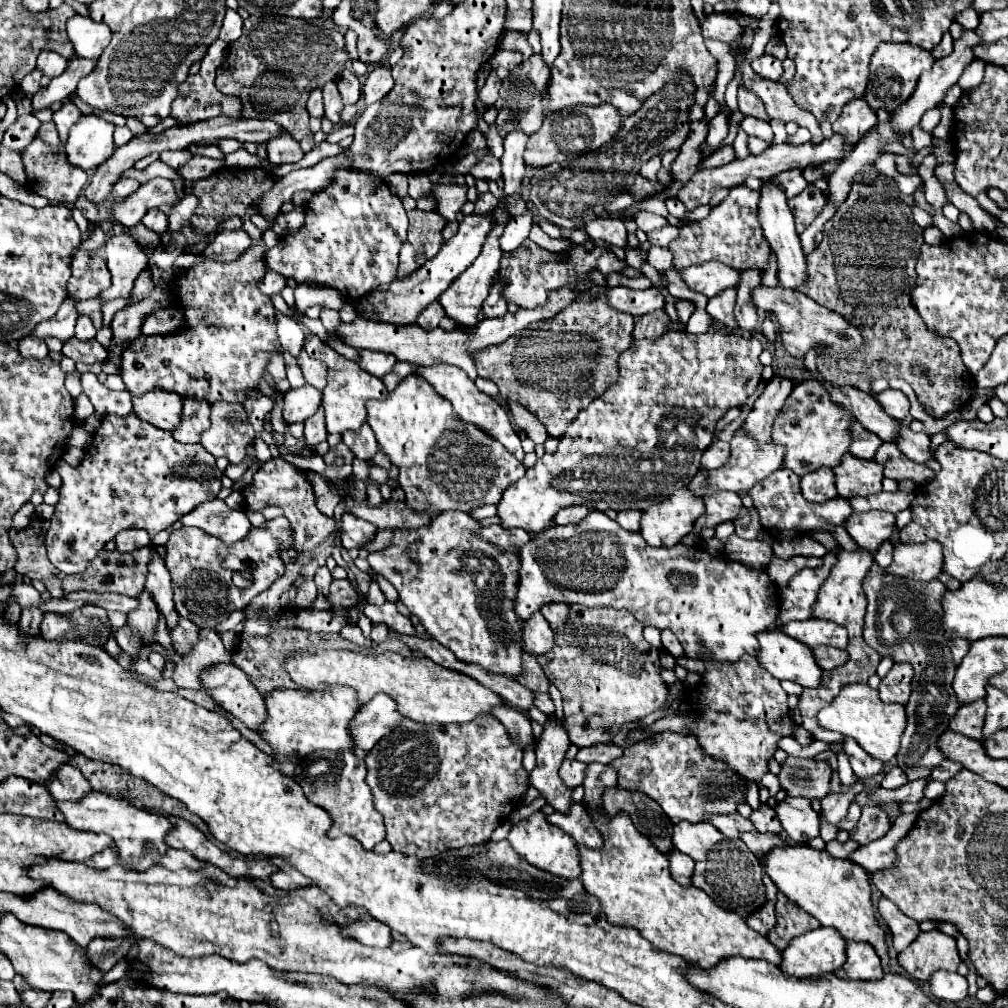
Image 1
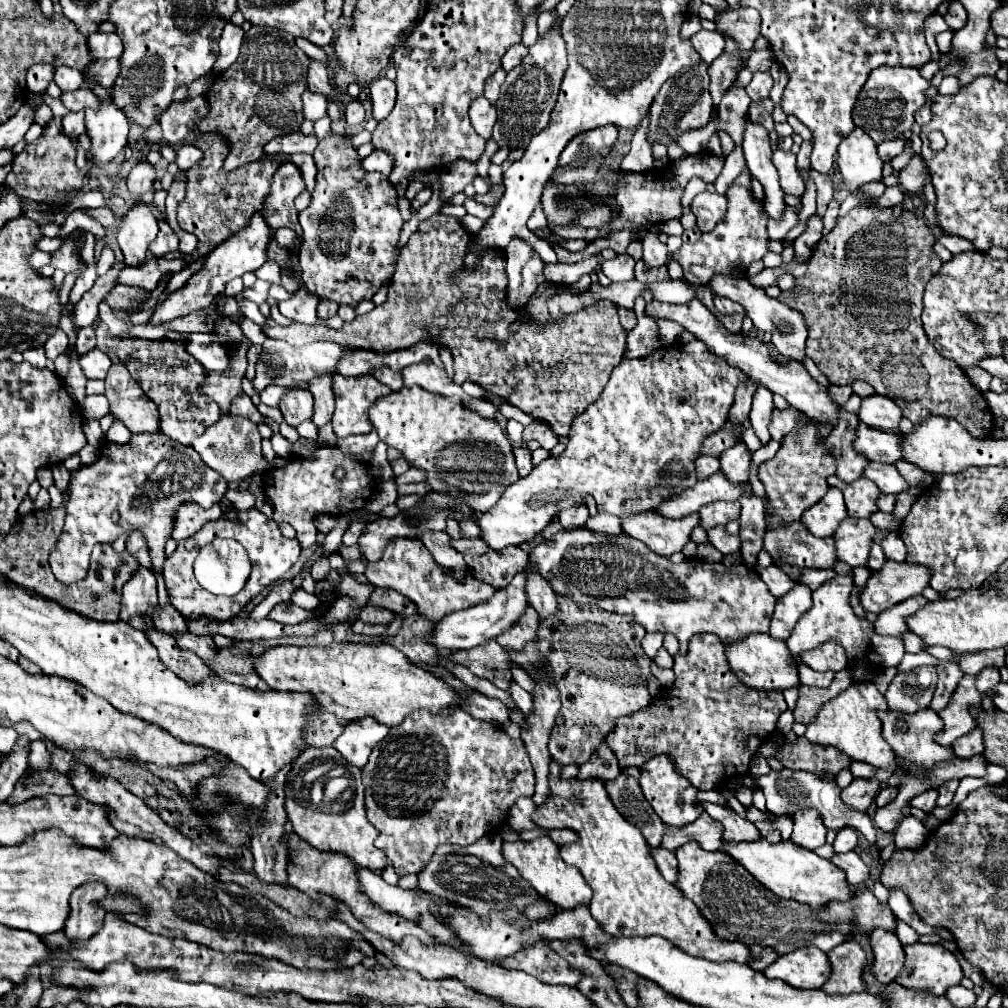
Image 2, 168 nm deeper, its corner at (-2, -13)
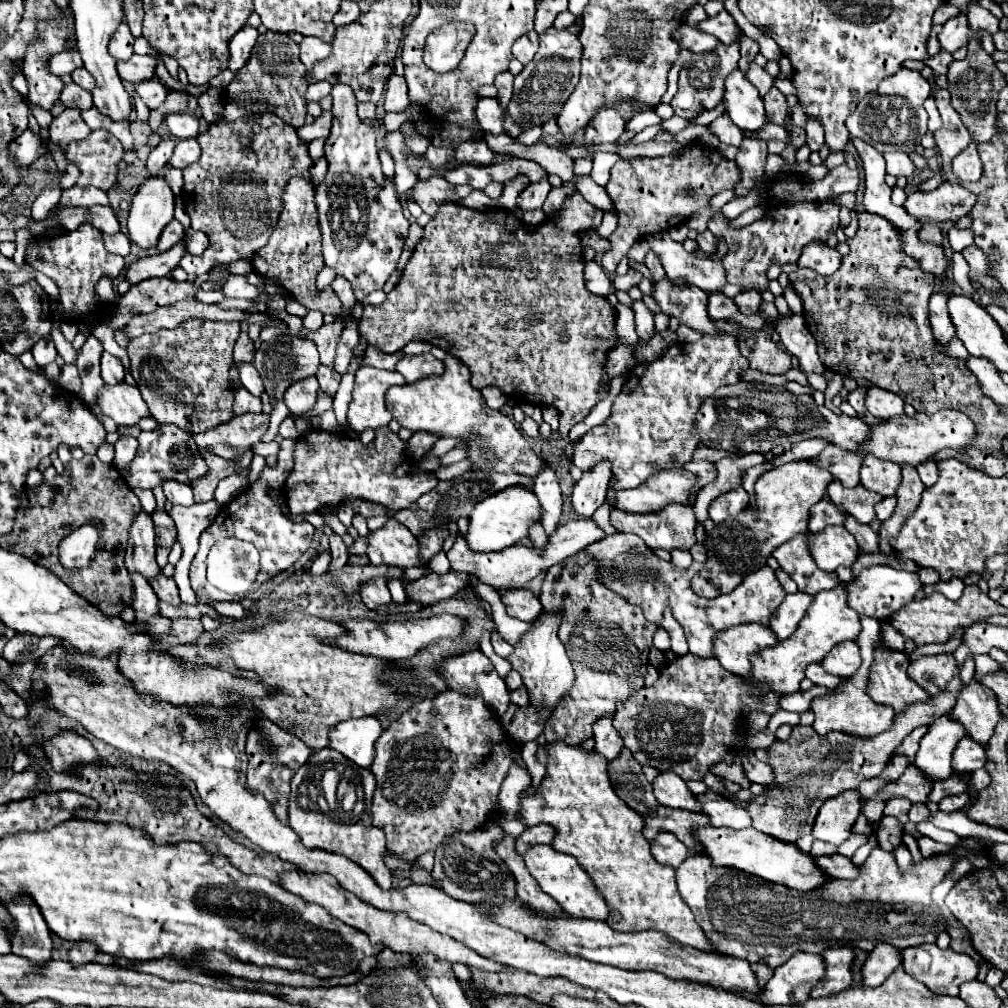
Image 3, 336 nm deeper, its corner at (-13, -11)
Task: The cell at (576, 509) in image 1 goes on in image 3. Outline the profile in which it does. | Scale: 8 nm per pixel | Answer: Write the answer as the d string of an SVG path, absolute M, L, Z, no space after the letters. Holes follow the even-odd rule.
M607 462L597 464L591 472L583 474L581 482L575 486L573 496L571 496L573 510L579 516L591 518L595 510L605 502L609 478L611 478L611 466Z

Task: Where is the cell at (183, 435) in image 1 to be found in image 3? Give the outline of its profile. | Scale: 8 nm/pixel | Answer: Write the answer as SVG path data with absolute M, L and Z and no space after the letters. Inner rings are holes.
M187 320L175 330L131 338L127 348L131 372L159 424L175 424L185 432L199 434L233 418L229 366L239 332L237 322Z

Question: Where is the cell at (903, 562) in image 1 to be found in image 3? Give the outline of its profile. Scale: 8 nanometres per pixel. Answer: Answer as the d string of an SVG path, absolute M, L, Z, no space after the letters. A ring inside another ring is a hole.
M873 566L861 572L859 578L851 580L847 584L847 592L849 592L849 606L857 612L857 614L865 614L865 616L873 616L877 620L887 620L893 612L897 612L899 608L903 608L905 604L909 604L917 590L921 590L921 580L917 572L907 572L907 570L899 570L893 566Z

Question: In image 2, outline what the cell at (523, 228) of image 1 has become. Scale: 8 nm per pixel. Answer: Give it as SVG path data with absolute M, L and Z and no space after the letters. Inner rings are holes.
M538 204L536 208L534 208L534 214L530 216L530 220L528 220L528 228L534 232L536 228L544 228L546 226L546 214L544 214L544 210L542 210L542 204Z

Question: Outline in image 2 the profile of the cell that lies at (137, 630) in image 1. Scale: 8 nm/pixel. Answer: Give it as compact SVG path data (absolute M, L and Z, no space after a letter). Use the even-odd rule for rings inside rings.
M138 566L136 574L122 588L122 612L120 620L128 620L134 614L146 614L150 604L158 604L156 576L152 570Z

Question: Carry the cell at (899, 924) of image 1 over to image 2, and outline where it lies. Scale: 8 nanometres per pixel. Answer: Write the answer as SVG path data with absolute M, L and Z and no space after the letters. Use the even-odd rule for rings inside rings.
M876 928L870 934L870 946L874 952L874 962L872 962L874 978L882 984L894 982L896 974L904 966L904 948L896 938L896 934Z

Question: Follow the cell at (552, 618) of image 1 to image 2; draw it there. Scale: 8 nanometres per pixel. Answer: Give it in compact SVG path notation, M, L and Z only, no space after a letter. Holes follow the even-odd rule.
M532 568L528 572L528 580L526 580L526 600L532 608L536 608L536 612L540 614L540 618L556 612L556 594L552 590L552 586L548 584L548 580L544 576L538 574L536 568Z

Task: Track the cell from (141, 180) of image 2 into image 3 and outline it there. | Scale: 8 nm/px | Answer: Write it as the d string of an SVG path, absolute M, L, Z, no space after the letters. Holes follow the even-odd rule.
M163 140L157 148L151 150L151 154L149 154L147 162L145 162L151 176L161 176L165 172L165 166L167 166L171 154L173 154L173 148L175 148L175 142Z

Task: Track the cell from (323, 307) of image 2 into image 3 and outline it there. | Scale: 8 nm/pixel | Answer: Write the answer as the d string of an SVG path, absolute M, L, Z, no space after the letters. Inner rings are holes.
M337 276L331 286L333 286L335 294L339 296L343 308L349 308L349 306L353 308L353 306L357 304L357 300L355 300L355 296L353 296L353 292L351 292L351 284L347 284L347 280L341 280L341 278Z

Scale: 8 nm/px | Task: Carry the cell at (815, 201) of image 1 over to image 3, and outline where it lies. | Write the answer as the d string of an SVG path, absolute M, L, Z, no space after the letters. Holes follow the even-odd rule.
M811 242L811 244L807 244L807 248L803 248L803 256L799 258L797 264L805 266L805 268L813 268L819 274L827 276L827 274L833 274L839 268L841 254L833 248L829 248L827 244Z

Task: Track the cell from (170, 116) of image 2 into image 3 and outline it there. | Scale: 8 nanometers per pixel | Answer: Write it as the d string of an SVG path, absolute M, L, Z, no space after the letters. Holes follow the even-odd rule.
M159 80L141 82L136 86L136 92L149 109L159 107L166 99L168 90Z

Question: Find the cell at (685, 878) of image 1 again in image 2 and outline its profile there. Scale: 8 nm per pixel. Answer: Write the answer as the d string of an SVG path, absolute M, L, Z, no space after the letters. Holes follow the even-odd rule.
M652 848L650 854L656 860L656 866L662 872L662 876L670 884L674 884L676 878L678 878L678 860L676 860L676 856L672 852L668 852L668 850L662 850L662 848Z

